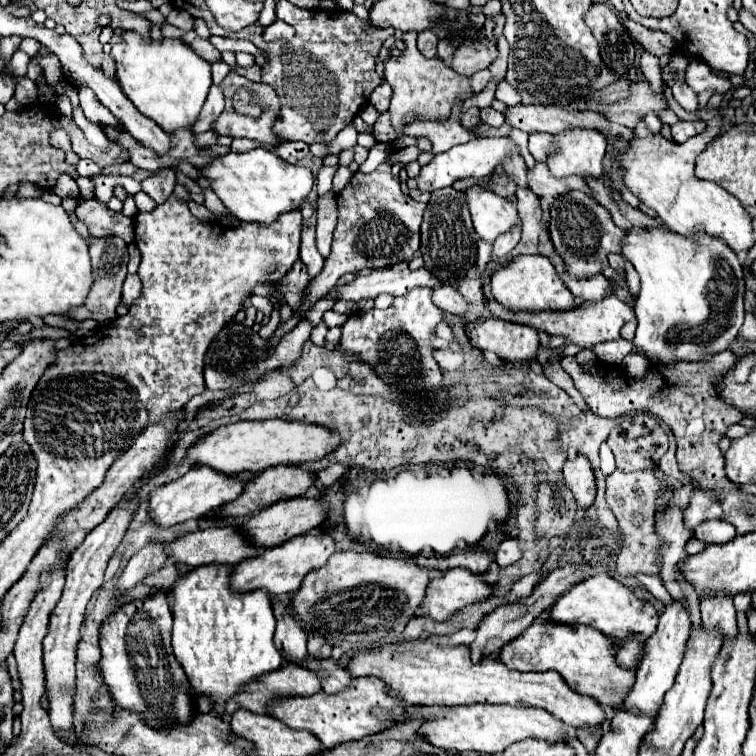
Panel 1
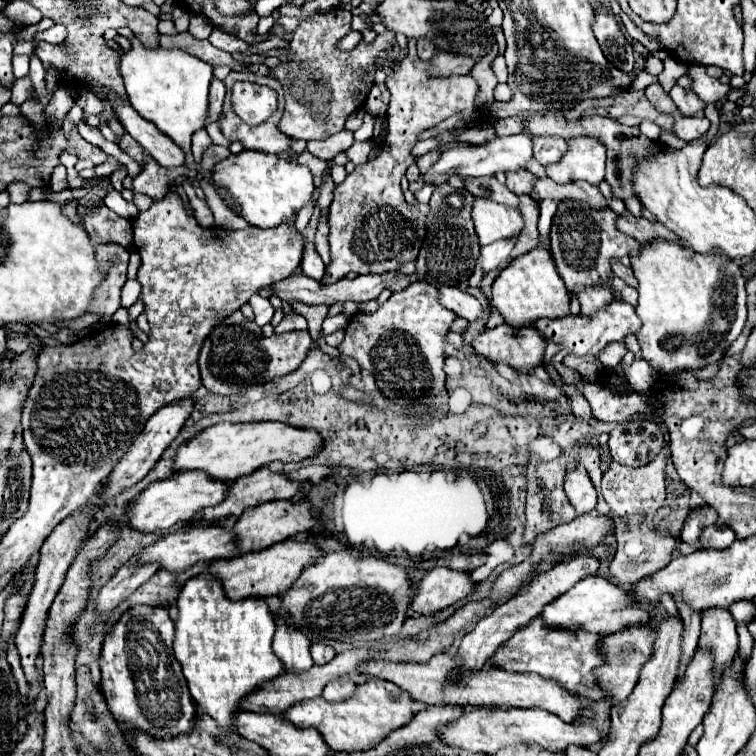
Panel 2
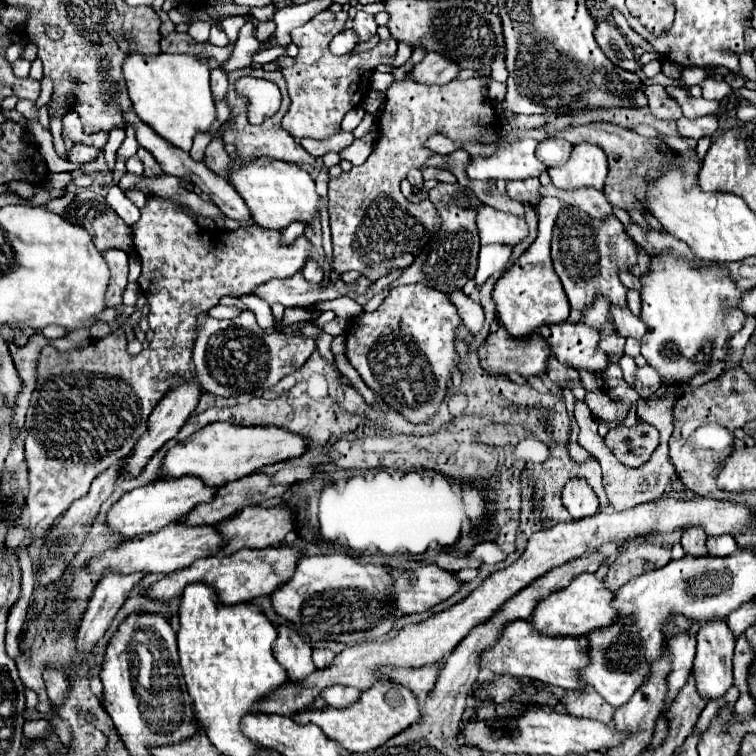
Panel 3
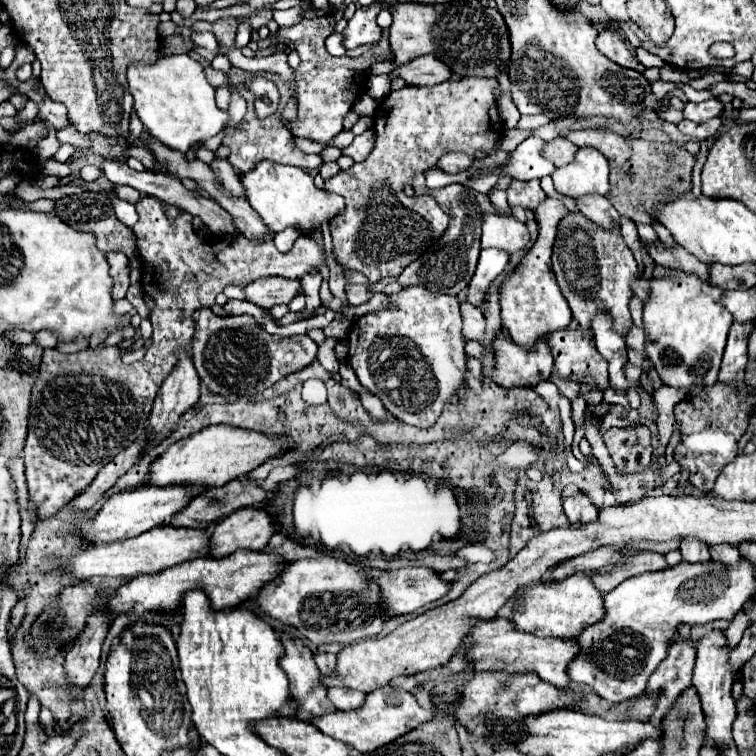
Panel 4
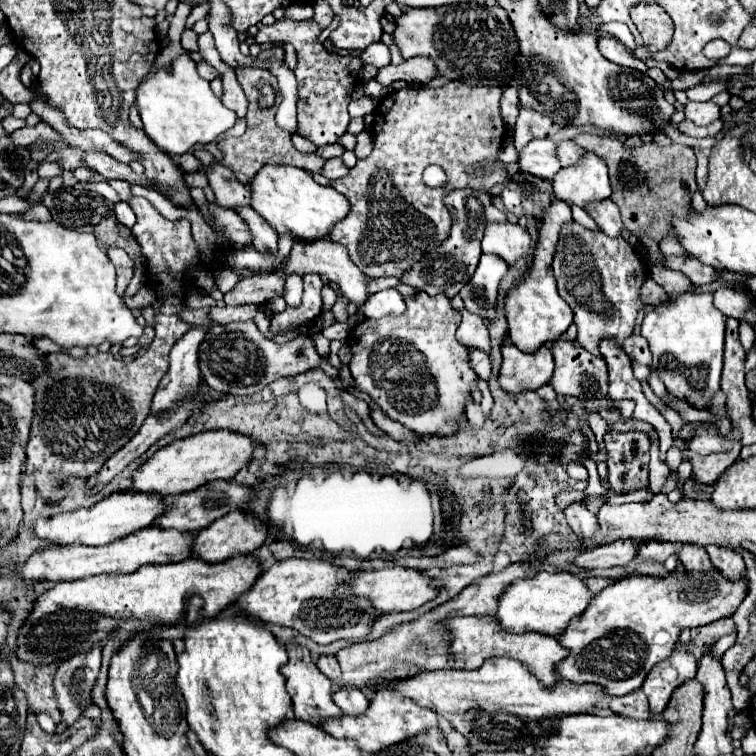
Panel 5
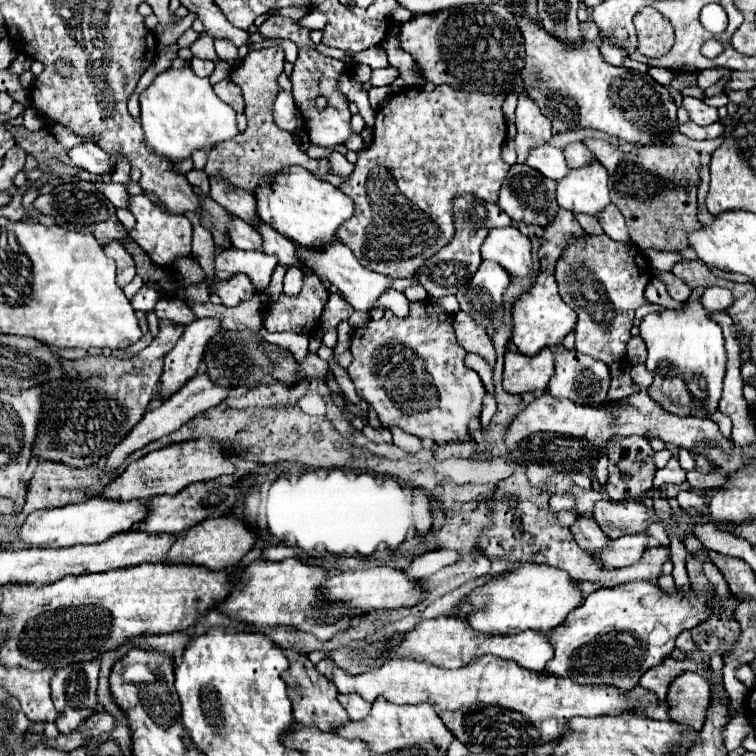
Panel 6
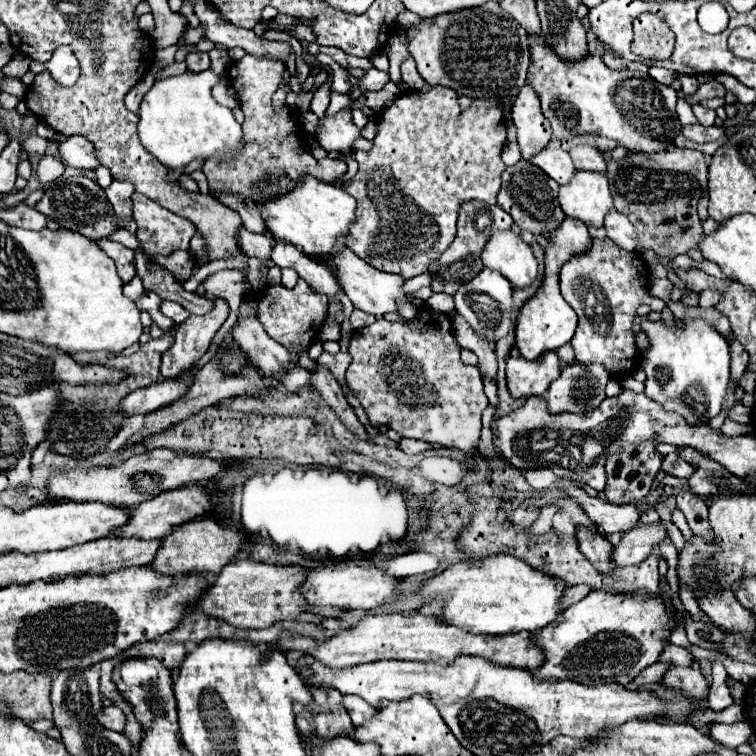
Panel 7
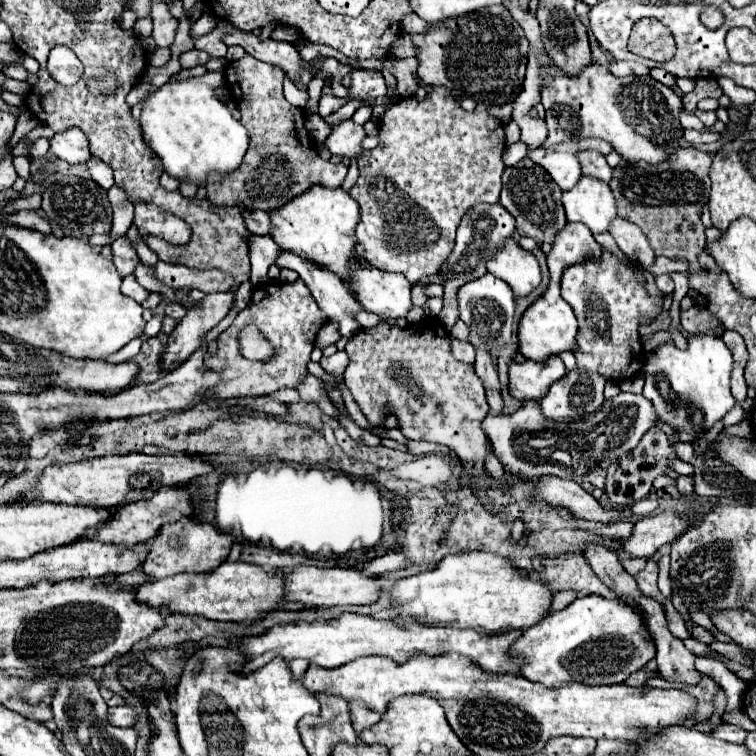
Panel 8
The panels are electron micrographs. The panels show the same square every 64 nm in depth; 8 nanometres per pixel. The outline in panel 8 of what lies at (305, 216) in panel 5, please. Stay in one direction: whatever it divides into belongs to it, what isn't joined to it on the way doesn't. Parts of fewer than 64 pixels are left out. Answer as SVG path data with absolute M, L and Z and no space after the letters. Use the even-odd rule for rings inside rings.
M314 184L312 188L308 188L308 192L284 204L284 208L268 212L268 216L272 220L270 236L280 248L296 252L298 256L322 268L328 268L330 272L338 274L348 286L348 260L356 258L354 228L360 222L358 202L348 192L344 192L342 188L324 188L320 184Z

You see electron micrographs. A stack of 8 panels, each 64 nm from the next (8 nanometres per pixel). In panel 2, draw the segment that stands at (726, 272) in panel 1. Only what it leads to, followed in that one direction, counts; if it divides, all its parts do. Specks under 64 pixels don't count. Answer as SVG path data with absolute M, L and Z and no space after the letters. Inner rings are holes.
M660 238L642 244L640 252L636 252L630 262L640 294L636 314L642 320L642 328L636 332L636 338L642 358L660 374L678 374L684 368L698 370L718 362L746 324L746 290L738 262L728 260L728 256L720 256L720 252L716 252L716 256L704 256L692 252L692 248L682 242L668 242Z

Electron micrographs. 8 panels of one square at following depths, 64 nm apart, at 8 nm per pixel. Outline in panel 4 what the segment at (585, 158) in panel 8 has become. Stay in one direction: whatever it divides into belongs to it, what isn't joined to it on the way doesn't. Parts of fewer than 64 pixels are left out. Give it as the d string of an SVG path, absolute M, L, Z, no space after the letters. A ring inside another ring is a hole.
M554 138L552 142L548 142L544 146L544 158L552 160L552 164L556 166L566 166L568 162L574 160L578 146L574 146L570 140L566 138Z

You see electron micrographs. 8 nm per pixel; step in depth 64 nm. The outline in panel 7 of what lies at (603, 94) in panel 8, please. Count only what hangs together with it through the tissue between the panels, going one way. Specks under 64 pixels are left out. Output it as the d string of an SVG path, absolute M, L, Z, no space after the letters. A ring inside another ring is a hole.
M528 34L532 62L528 68L528 84L540 98L542 114L552 124L552 138L564 140L576 134L598 134L614 138L630 152L662 152L668 142L680 134L682 126L676 116L678 96L650 76L636 78L628 72L610 70L600 56L584 56L582 60L564 60L542 36Z

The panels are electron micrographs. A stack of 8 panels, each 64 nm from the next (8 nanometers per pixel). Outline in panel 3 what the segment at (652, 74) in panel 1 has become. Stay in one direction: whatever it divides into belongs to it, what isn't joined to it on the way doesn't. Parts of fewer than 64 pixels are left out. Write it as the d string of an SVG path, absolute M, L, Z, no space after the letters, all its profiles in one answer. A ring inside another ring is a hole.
M659 84L649 85L644 88L648 96L648 106L656 118L666 118L666 120L678 120L682 116L682 110L674 98L670 98L663 86Z

